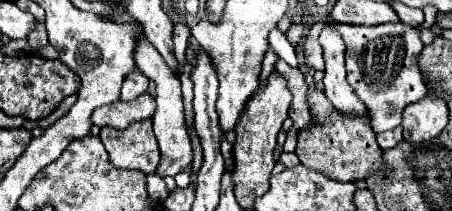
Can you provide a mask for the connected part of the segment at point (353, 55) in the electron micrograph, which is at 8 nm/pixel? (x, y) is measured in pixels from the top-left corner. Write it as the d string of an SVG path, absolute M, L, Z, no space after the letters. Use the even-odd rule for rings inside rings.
M337 23L335 27L339 27L339 33L347 45L345 63L349 85L367 107L371 129L375 133L395 129L401 125L403 109L427 95L427 87L417 65L417 57L423 49L419 31L405 23L385 23L375 27L351 27Z

